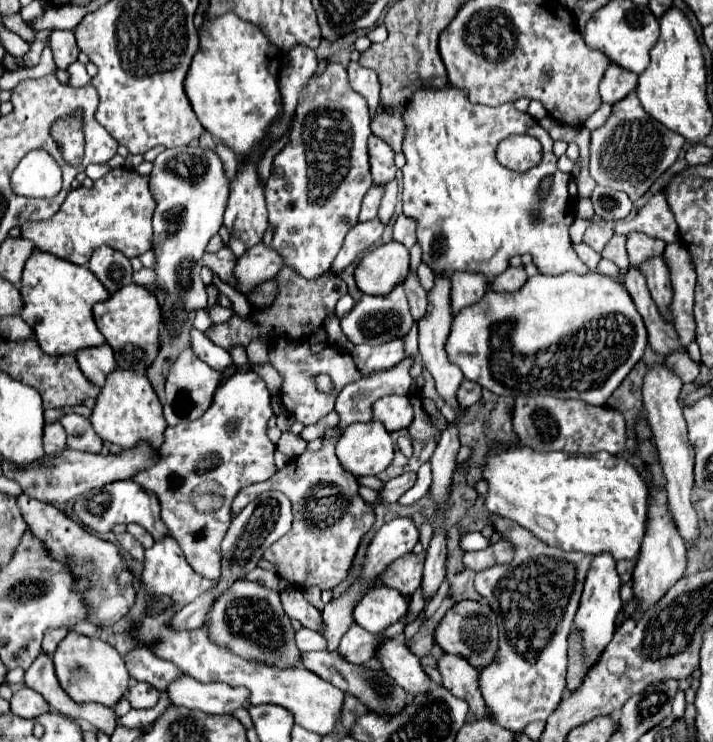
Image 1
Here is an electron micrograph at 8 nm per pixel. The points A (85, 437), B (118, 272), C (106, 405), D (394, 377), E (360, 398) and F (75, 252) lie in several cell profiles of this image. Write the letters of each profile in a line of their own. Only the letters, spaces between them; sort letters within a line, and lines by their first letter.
A
B
C
D E
F

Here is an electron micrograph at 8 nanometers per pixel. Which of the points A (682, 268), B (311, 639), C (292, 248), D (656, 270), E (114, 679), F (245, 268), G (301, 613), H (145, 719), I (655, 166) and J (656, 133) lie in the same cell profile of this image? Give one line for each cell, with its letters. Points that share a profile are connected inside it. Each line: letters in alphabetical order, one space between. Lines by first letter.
A
B
C
D
E
F
G
H
I J

